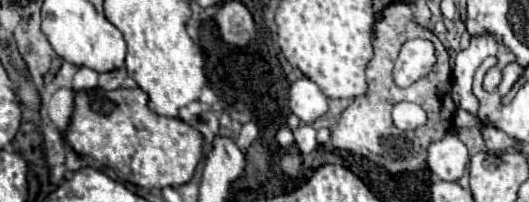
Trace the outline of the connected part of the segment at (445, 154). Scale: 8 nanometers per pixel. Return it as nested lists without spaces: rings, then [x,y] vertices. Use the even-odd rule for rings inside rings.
[[[456,131],[446,133],[438,143],[432,143],[428,149],[428,167],[442,181],[458,181],[468,165],[468,151],[458,139]]]

